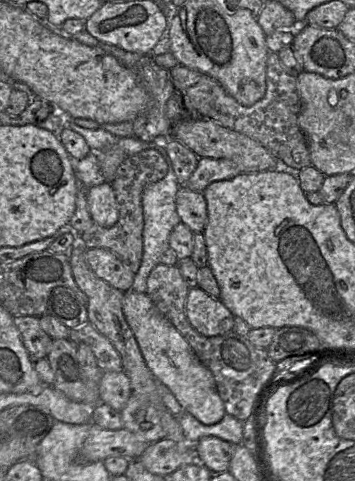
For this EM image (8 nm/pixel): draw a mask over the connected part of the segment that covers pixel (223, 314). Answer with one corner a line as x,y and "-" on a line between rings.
199,287
190,288
185,312
189,323
201,335
224,335
234,328
234,315
220,301

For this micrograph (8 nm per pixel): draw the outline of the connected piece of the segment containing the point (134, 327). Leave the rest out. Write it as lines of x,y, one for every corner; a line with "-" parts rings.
124,292
123,313
143,358
158,381
175,396
183,409
204,425
214,425
226,414
211,371
199,360
185,338
158,310
146,293

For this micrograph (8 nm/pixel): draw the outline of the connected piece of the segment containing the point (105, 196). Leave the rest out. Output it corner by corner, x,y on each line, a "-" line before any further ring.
108,182
86,190
88,211
92,221
102,227
113,226
119,216
114,191

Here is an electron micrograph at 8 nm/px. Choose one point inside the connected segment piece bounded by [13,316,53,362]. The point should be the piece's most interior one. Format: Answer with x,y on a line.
37,342

